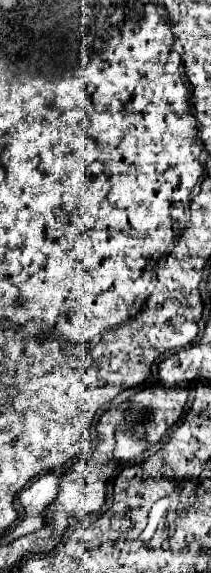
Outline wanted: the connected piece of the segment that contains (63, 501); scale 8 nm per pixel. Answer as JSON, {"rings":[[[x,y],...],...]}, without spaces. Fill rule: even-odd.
{"rings":[[[129,402],[121,404],[121,408],[111,408],[109,412],[105,412],[99,420],[97,432],[99,432],[99,442],[97,448],[93,448],[95,454],[95,462],[77,462],[67,474],[63,474],[59,478],[59,492],[57,498],[47,506],[47,510],[55,510],[55,512],[65,512],[69,518],[73,520],[81,520],[85,516],[97,514],[103,504],[105,504],[105,482],[109,482],[109,478],[115,474],[115,470],[119,468],[119,462],[113,458],[113,448],[115,448],[115,430],[117,428],[125,428],[125,418],[123,412],[125,408],[129,408]]]}

